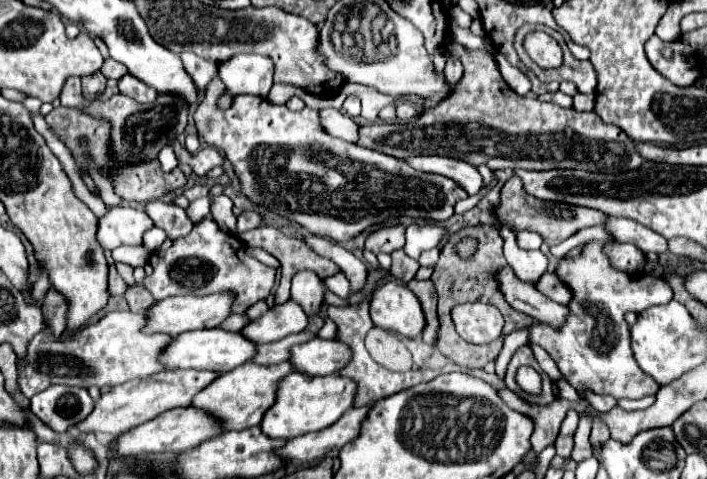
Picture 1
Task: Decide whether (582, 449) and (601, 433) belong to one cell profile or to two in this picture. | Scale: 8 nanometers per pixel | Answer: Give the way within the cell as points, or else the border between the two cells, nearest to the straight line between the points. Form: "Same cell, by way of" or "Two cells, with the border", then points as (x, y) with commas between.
Two cells, with the border (591, 417), (593, 420), (593, 425), (589, 439), (595, 448)

